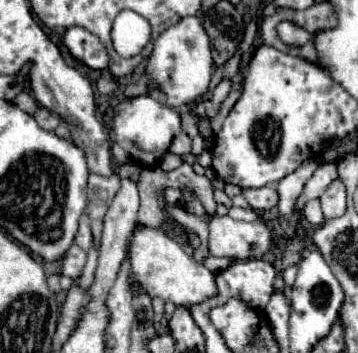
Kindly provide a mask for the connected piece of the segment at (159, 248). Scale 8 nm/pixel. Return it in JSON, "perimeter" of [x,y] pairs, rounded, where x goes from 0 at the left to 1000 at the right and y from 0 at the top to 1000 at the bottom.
{"perimeter":[[[380,637],[358,683],[352,739],[363,745],[358,796],[374,836],[408,830],[419,841],[447,841],[458,853],[480,853],[486,864],[514,864],[514,870],[564,858],[570,847],[603,836],[598,773],[581,768],[570,751],[547,745],[542,728],[514,717],[503,688],[492,688],[486,671],[447,643]]]}

